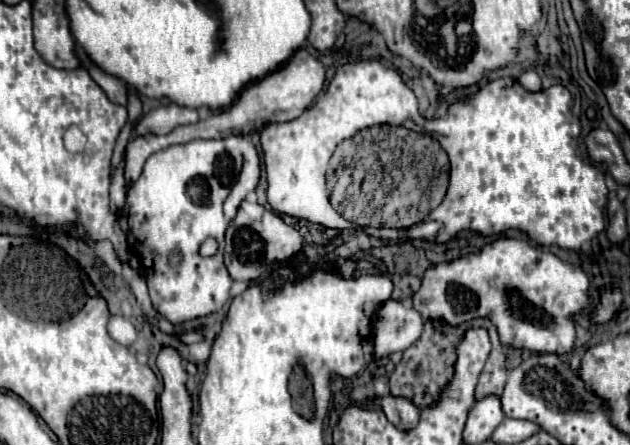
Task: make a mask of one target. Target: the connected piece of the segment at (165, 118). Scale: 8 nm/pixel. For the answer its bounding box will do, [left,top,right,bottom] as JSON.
[135,102,199,136]

